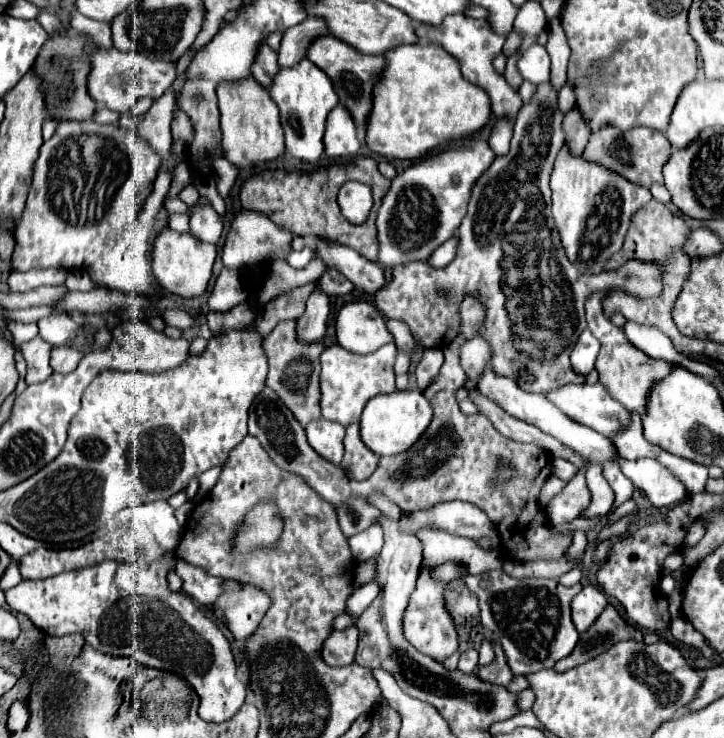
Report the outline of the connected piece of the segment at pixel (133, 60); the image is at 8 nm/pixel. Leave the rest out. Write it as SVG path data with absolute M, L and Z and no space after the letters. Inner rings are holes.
M97 49L93 55L91 55L91 71L87 75L87 91L91 95L91 99L95 103L103 103L107 109L111 111L117 111L117 113L129 113L131 105L139 99L139 97L161 97L175 81L177 77L177 63L173 61L163 61L163 59L149 59L145 55L141 55L139 51L119 51L119 49Z

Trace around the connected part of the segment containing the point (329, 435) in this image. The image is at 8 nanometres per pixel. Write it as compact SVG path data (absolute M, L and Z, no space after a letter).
M317 419L311 421L305 427L309 445L327 461L339 465L341 455L343 455L343 437L345 437L345 427L339 423L329 423L327 419Z

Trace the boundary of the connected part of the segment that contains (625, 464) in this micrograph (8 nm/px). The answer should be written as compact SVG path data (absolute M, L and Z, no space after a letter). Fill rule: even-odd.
M619 457L615 463L655 507L669 507L673 505L673 501L681 501L687 495L685 487L681 487L681 483L677 483L677 479L673 479L673 475L669 475L669 471L665 471L665 467L661 467L653 459L625 461Z

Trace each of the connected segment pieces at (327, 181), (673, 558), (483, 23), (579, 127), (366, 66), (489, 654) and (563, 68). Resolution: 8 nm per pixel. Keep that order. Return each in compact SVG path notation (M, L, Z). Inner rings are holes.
M355 157L349 163L337 163L331 167L319 167L313 173L297 173L297 171L281 171L281 169L267 169L261 173L255 173L247 177L247 181L241 185L241 205L245 209L255 209L265 213L275 225L291 231L293 235L315 235L333 239L337 243L345 243L347 247L353 247L361 255L367 255L367 259L377 261L377 211L381 207L381 201L385 193L389 191L391 181L385 179L379 169L377 161L373 157ZM345 181L361 181L373 189L373 209L369 219L355 227L351 225L337 207L337 191Z
M675 551L668 555L664 561L664 567L672 573L679 570L684 565L681 552Z
M457 15L457 19L445 19L445 27L441 27L441 31L433 31L433 27L421 27L421 23L415 25L415 31L421 39L429 37L433 43L439 43L445 51L449 51L455 59L459 59L461 69L463 69L463 77L467 81L471 81L477 87L483 87L489 97L491 97L491 105L493 105L493 115L497 119L509 119L515 121L523 101L517 95L517 91L493 69L493 59L497 55L501 55L501 45L503 45L503 37L499 33L495 33L489 25L487 19L473 19L473 17L465 17L465 15Z
M573 107L565 115L565 133L567 133L569 147L573 147L573 155L583 153L583 149L589 141L589 135L591 135L591 127L589 127L589 121L581 115L581 111L577 107Z
M331 35L315 39L313 45L309 47L307 57L313 63L317 63L317 67L321 67L329 75L329 79L333 81L335 93L339 97L339 103L345 105L345 109L351 113L355 125L359 129L365 129L365 123L367 123L371 107L373 107L373 87L381 79L383 69L387 67L385 57L363 55L355 47L351 47L349 43L345 43L345 41L337 39L337 37L331 37Z
M485 639L485 641L483 641L483 645L481 645L481 649L479 649L479 661L477 668L485 666L487 663L491 663L491 661L493 661L493 649L491 649L489 639Z
M553 17L547 21L547 35L549 35L549 41L545 47L551 55L551 79L549 81L555 83L557 89L561 89L567 81L567 61L569 61L571 49L561 29L559 17Z

